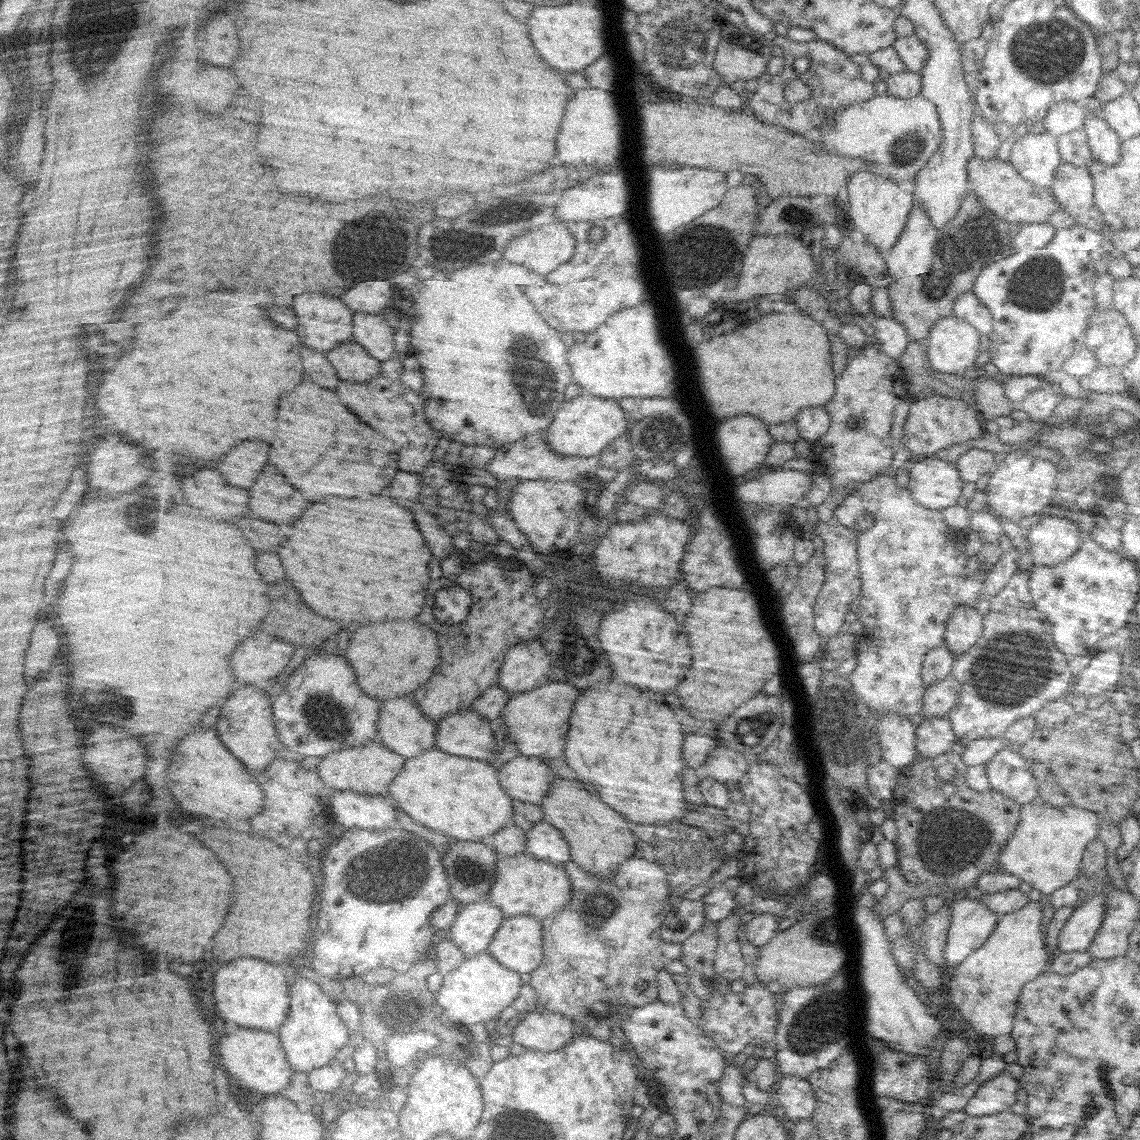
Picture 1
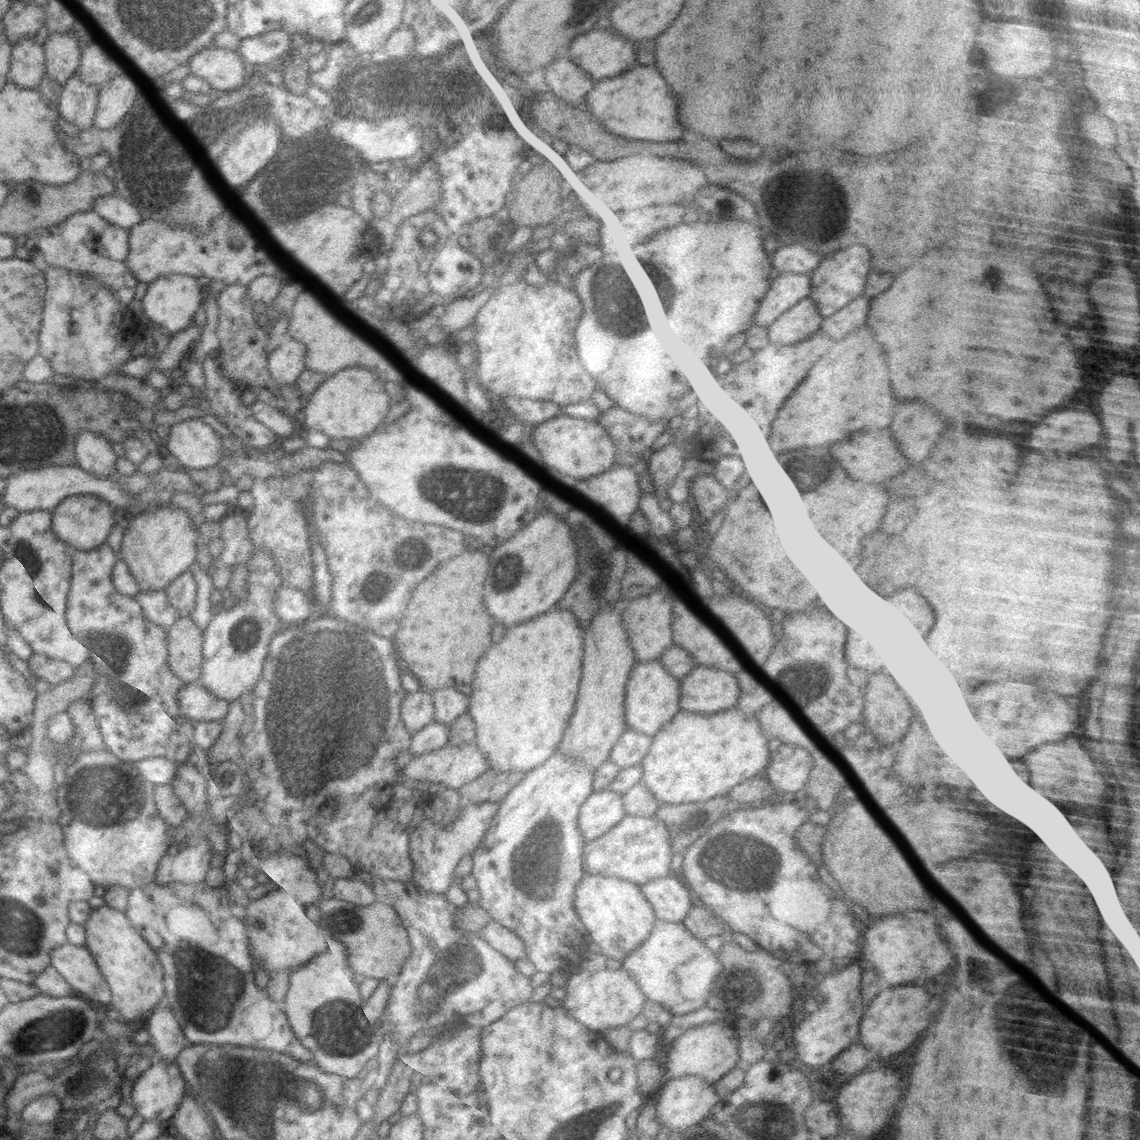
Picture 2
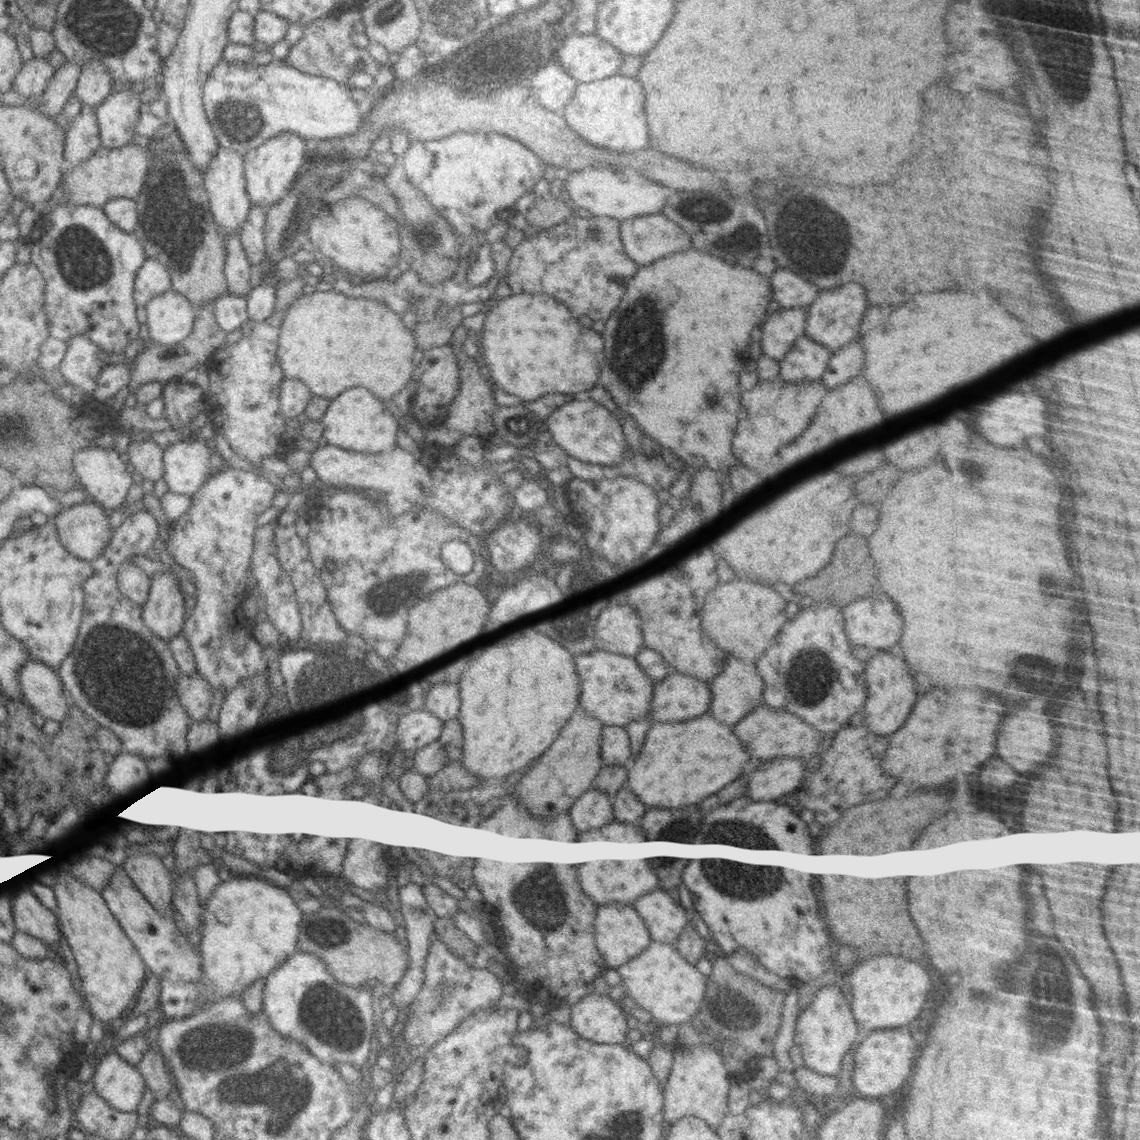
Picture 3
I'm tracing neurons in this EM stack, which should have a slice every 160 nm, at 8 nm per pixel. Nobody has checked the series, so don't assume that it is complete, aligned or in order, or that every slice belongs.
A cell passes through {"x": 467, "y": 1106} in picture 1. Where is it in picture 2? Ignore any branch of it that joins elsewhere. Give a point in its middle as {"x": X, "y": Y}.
{"x": 710, "y": 1050}

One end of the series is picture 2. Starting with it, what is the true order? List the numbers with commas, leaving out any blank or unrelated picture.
2, 3, 1

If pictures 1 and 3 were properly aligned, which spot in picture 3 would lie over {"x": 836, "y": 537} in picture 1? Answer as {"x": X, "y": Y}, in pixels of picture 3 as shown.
{"x": 269, "y": 525}

